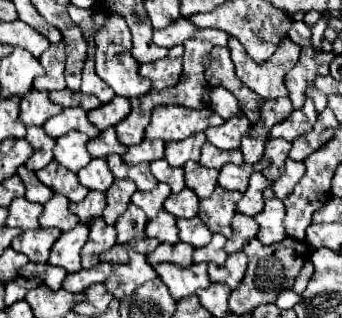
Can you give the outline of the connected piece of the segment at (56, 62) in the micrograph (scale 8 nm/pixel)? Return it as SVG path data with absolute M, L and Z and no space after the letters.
M64 42L50 44L50 48L40 56L40 64L44 66L44 76L34 78L36 90L64 90L64 64L66 64L66 46Z

